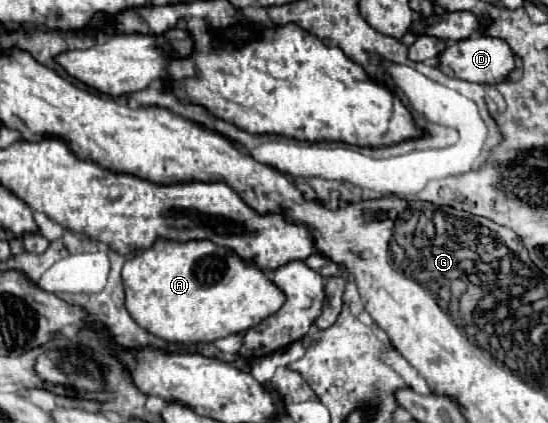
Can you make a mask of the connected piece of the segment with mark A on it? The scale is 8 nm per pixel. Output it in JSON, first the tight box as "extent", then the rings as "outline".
{"extent":[123,239,285,345],"outline":[[[157,239],[157,243],[123,265],[125,305],[131,317],[149,333],[181,345],[213,343],[233,333],[245,333],[259,325],[265,317],[277,313],[285,303],[285,293],[255,265],[243,261],[235,251],[219,247],[213,241],[173,241]]]}

